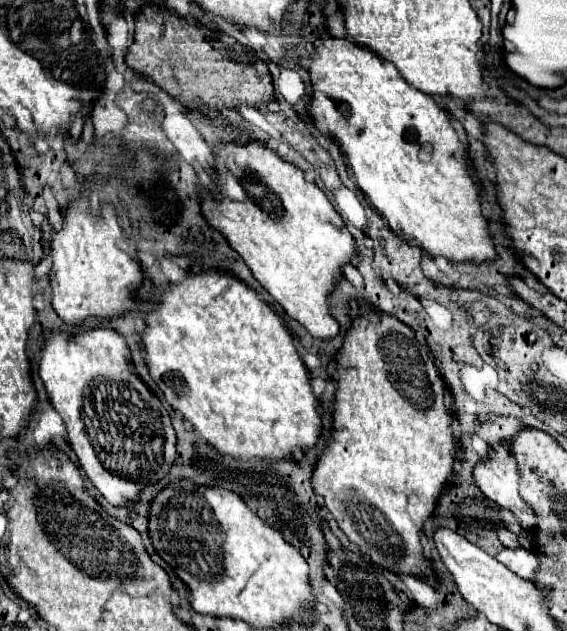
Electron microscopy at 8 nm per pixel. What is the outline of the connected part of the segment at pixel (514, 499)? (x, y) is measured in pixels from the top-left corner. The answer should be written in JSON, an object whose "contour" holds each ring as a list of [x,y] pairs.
{"contour":[[[494,444],[488,458],[474,466],[472,480],[486,498],[496,502],[500,508],[510,510],[520,526],[532,528],[536,524],[536,516],[518,498],[518,472],[502,444]]]}

